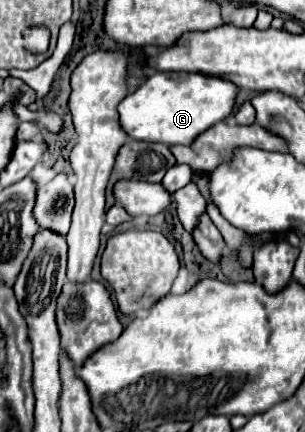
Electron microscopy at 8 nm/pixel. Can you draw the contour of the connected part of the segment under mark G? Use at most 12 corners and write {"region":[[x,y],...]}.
{"region":[[153,73],[119,101],[137,141],[189,145],[231,115],[219,77]]}

